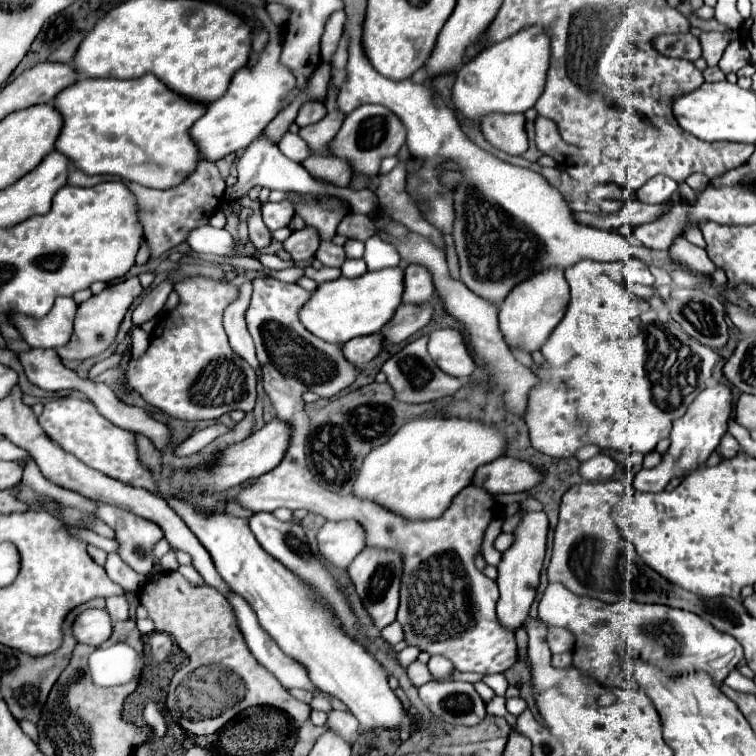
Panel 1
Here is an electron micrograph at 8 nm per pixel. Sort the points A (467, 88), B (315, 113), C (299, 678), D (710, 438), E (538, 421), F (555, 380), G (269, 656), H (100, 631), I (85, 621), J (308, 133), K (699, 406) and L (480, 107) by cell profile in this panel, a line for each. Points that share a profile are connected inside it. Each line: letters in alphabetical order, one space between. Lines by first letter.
A L
B
C G
D K
E F
H I
J

